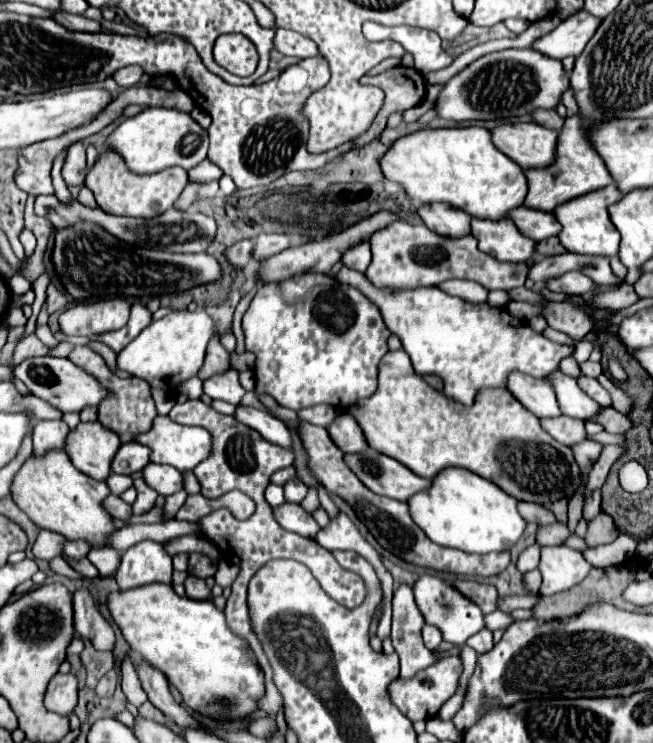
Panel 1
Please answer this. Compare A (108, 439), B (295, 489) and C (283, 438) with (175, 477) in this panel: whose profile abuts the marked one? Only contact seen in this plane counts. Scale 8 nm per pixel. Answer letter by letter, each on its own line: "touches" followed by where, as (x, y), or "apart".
A: apart
B: apart
C: apart

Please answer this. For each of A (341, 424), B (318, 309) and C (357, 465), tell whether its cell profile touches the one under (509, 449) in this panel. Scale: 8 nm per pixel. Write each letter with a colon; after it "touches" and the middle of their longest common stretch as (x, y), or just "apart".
A: touches (359, 427)
B: touches (377, 383)
C: touches (401, 463)

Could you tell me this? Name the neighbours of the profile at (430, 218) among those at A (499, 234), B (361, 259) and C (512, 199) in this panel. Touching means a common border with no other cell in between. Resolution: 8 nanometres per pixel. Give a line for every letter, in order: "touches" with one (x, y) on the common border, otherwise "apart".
A: touches (470, 225)
B: apart
C: touches (450, 204)

